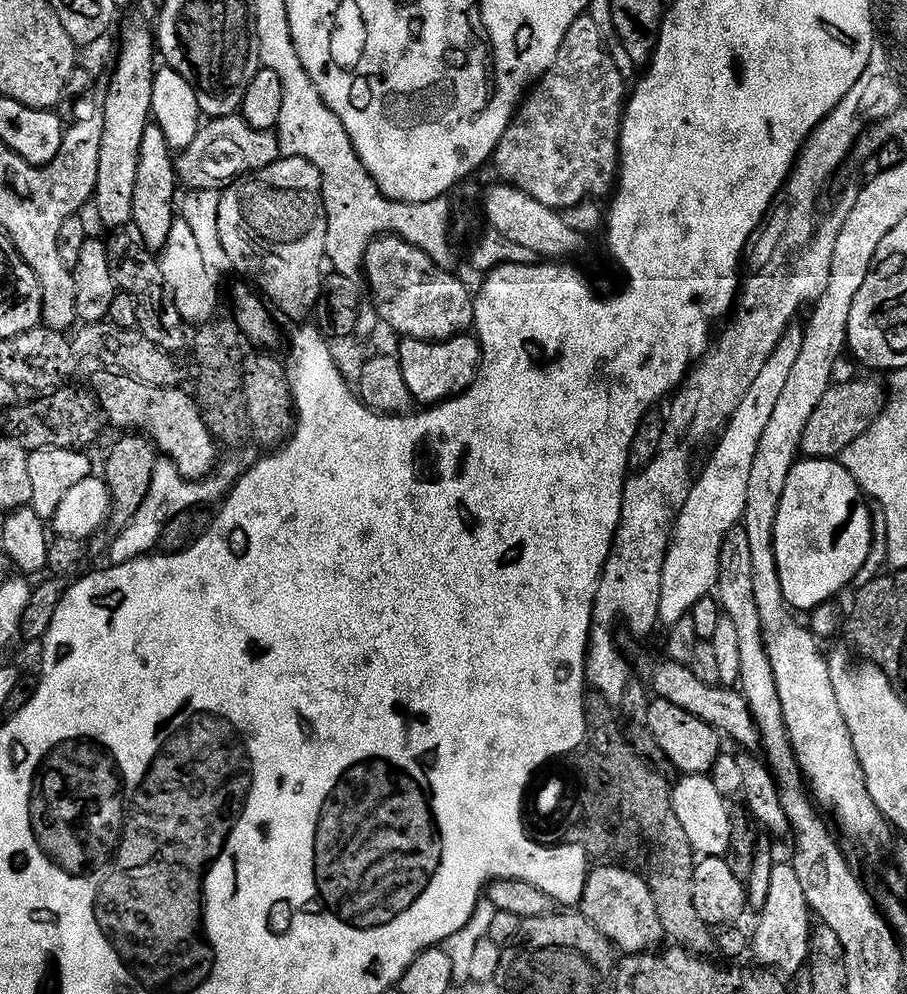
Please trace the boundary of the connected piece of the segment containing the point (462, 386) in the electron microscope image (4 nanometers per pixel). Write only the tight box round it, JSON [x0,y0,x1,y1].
[399,335,480,406]

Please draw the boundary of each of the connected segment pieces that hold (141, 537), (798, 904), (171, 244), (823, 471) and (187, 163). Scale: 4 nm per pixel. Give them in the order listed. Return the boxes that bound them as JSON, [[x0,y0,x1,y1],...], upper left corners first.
[[108,460,242,567],[750,863,814,972],[158,218,220,326],[774,458,872,613],[175,115,281,189]]

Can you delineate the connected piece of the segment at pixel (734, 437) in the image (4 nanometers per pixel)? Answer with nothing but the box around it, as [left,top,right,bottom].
[661,327,803,626]

